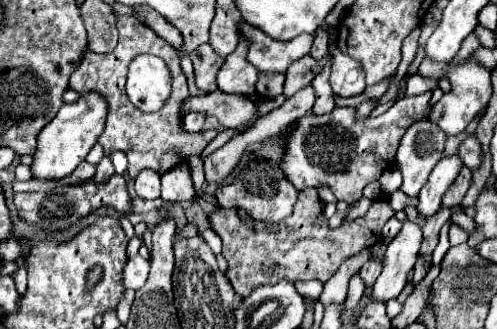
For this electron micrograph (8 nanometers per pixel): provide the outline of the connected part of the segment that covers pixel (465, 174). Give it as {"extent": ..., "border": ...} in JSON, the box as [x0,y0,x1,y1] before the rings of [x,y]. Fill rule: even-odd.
{"extent":[442,166,472,208],"border":[[[464,166],[464,168],[460,170],[460,174],[458,174],[456,182],[452,182],[452,186],[446,190],[446,194],[444,194],[444,198],[442,198],[442,204],[450,206],[450,208],[458,206],[458,204],[462,202],[464,194],[466,194],[466,190],[468,190],[470,182],[472,182],[472,172]]]}

